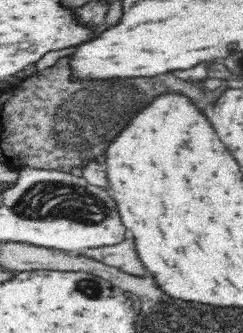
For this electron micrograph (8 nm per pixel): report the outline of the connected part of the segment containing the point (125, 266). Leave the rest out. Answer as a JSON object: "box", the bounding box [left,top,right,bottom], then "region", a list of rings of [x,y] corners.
{"box":[81,238,148,277],"region":[[[132,238],[125,239],[119,245],[83,250],[81,253],[125,273],[145,277],[148,269],[141,263],[133,241]]]}

